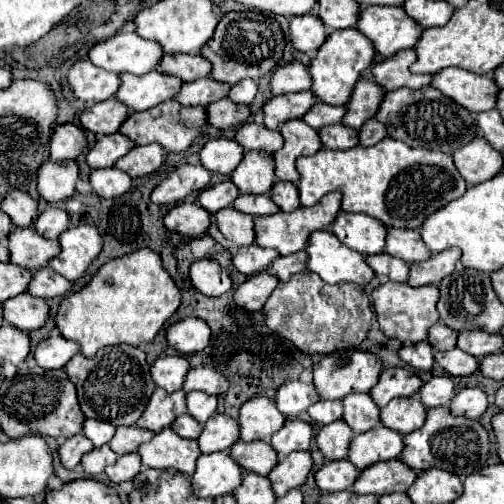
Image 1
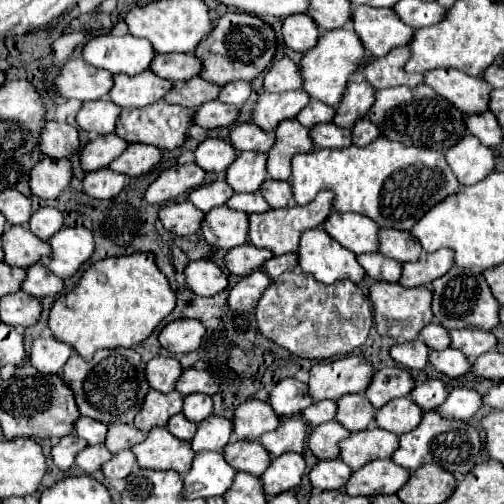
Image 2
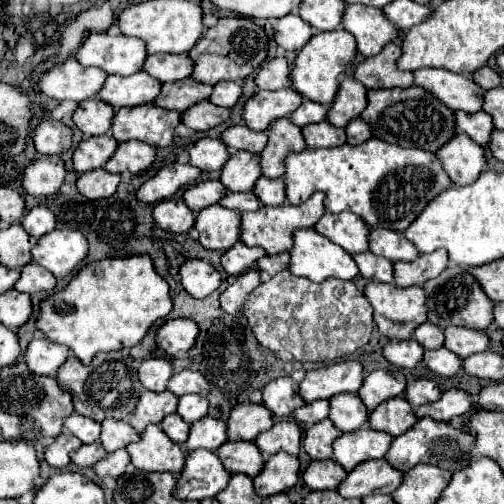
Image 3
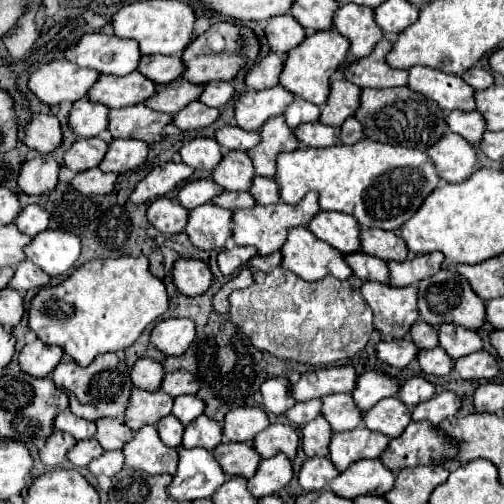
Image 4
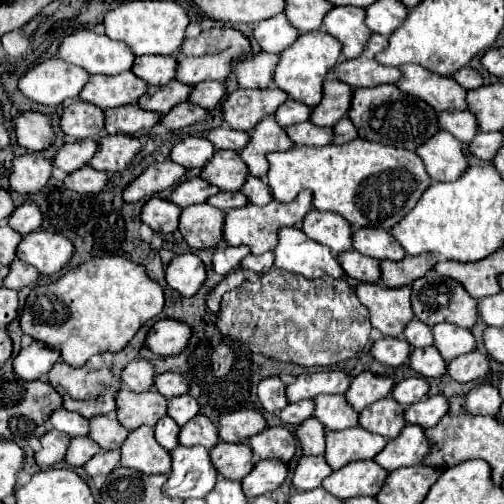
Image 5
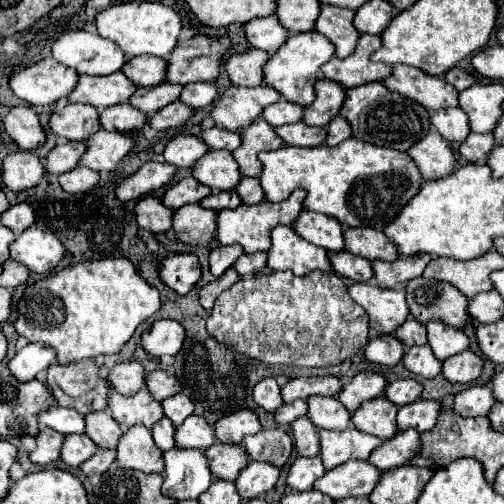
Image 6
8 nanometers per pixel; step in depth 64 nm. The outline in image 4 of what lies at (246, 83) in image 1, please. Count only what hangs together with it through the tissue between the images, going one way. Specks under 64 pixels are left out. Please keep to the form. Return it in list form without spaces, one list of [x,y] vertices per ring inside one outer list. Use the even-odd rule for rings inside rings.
[[[210,82],[204,86],[200,102],[204,102],[206,106],[222,108],[226,102],[230,102],[234,98],[234,94],[236,94],[236,90],[234,90],[232,82]]]

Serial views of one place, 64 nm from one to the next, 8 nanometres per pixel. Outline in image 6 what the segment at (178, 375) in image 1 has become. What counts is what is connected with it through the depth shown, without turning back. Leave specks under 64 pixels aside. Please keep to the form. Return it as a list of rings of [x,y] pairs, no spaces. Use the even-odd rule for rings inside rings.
[[[138,360],[124,362],[114,366],[114,370],[108,376],[108,382],[116,392],[124,396],[132,396],[146,386],[146,370]]]

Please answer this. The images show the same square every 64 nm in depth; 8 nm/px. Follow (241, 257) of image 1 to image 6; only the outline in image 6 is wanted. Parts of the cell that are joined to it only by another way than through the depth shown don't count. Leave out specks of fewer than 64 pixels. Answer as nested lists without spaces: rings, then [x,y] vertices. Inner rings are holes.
[[[216,246],[210,252],[210,272],[218,278],[222,276],[240,256],[244,250],[240,246]]]

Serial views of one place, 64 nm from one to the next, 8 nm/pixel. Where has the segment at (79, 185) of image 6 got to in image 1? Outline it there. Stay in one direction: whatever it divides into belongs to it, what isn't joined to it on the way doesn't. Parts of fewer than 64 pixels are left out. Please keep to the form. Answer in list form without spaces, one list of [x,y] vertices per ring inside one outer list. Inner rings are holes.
[[[104,168],[94,170],[90,174],[90,184],[102,198],[116,198],[126,194],[132,188],[132,178],[118,168]]]

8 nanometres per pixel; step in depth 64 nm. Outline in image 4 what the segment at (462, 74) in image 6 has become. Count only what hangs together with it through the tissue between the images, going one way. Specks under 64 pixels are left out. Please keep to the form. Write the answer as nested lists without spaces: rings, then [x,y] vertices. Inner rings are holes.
[[[482,66],[470,68],[468,72],[464,72],[462,78],[464,78],[466,84],[470,84],[470,86],[476,88],[476,90],[484,90],[484,88],[490,88],[490,86],[494,84],[492,74],[490,74],[486,68],[482,68]]]

